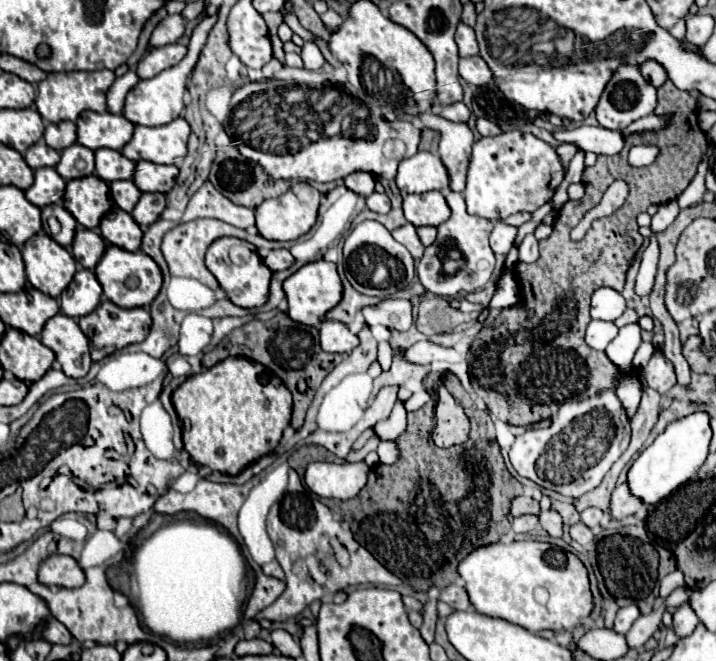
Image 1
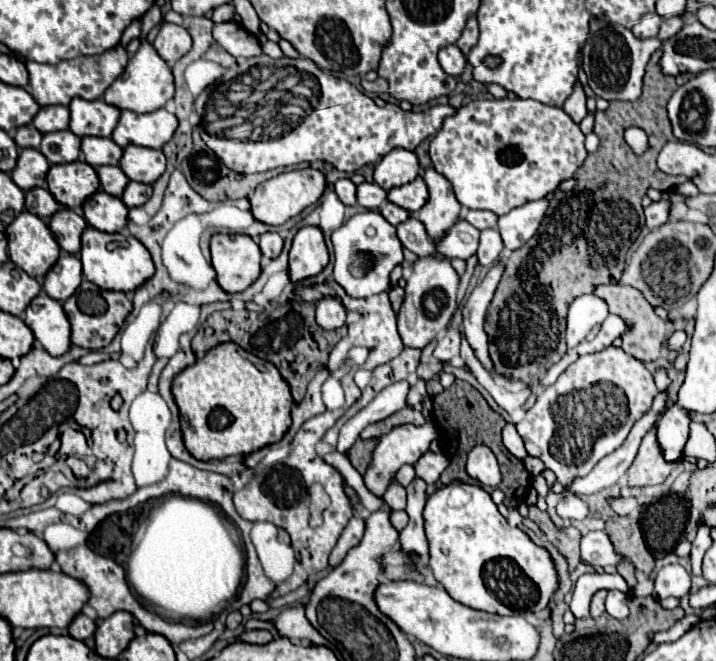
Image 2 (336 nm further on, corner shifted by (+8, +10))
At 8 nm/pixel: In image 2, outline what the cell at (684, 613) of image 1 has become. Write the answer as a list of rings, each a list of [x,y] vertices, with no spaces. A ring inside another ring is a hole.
[[[680,564],[664,566],[654,580],[656,598],[684,598],[690,592],[690,574]]]

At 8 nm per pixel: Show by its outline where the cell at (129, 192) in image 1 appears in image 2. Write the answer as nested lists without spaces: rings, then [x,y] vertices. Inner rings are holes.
[[[98,166],[96,172],[98,172],[104,192],[108,192],[112,196],[122,196],[122,192],[128,184],[128,178],[120,166]]]

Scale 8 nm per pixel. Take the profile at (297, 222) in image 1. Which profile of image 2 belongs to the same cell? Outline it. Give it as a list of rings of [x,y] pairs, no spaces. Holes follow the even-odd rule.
[[[304,168],[304,170],[290,170],[290,172],[282,172],[270,180],[266,180],[264,184],[260,184],[254,194],[250,196],[250,204],[252,204],[252,214],[256,220],[264,222],[264,224],[272,224],[272,226],[280,226],[286,220],[294,218],[296,214],[300,214],[304,208],[308,208],[310,204],[316,204],[318,198],[322,196],[326,188],[326,180],[324,174],[314,170],[314,168]]]

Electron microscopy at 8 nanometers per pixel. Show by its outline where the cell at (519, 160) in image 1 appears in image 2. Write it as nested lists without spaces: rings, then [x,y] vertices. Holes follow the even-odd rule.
[[[476,100],[458,108],[458,112],[444,120],[442,130],[434,136],[430,144],[432,166],[444,174],[456,192],[456,198],[466,208],[490,210],[498,216],[506,214],[516,206],[526,202],[540,200],[550,192],[556,192],[558,184],[566,178],[572,178],[576,170],[586,160],[584,134],[578,124],[562,110],[546,106],[536,100]]]

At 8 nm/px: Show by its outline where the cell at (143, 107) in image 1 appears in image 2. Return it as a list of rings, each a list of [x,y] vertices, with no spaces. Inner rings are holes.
[[[142,42],[142,46],[138,48],[138,52],[134,54],[134,58],[128,62],[126,70],[122,72],[122,76],[118,76],[108,90],[104,92],[104,100],[120,110],[132,110],[138,114],[144,112],[154,112],[158,108],[162,108],[170,98],[174,96],[174,78],[172,78],[172,70],[168,68],[168,64],[156,54],[156,50],[152,48],[152,44]]]

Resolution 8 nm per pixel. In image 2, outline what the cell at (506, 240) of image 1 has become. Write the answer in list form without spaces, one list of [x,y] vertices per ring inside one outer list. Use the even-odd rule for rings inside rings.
[[[494,228],[482,230],[480,248],[478,248],[478,252],[476,252],[478,264],[482,264],[482,266],[492,266],[492,264],[498,260],[502,248],[504,248],[504,246],[502,246],[502,238],[500,238],[498,230],[494,230]]]

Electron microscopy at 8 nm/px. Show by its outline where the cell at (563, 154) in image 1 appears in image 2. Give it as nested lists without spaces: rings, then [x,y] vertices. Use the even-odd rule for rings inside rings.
[[[580,84],[574,86],[574,92],[570,94],[570,98],[568,98],[566,104],[564,104],[564,112],[566,112],[576,124],[580,124],[580,120],[588,114],[588,110],[586,110],[586,96],[584,96],[584,90],[582,90]]]

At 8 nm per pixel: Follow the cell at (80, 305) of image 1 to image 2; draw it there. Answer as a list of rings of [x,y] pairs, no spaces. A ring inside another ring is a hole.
[[[62,252],[56,264],[46,274],[44,292],[54,300],[64,302],[76,292],[80,282],[82,282],[82,262],[74,254]]]

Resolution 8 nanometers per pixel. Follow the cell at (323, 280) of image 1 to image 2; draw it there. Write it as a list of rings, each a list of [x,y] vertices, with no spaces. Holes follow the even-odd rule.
[[[304,226],[296,232],[290,248],[290,280],[300,282],[320,274],[328,264],[328,248],[316,226]]]

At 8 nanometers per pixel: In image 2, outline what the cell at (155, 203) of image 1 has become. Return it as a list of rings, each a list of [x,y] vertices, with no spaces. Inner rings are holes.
[[[128,182],[122,194],[122,202],[128,208],[134,208],[134,206],[142,206],[150,196],[152,196],[152,186],[142,184],[142,182]]]

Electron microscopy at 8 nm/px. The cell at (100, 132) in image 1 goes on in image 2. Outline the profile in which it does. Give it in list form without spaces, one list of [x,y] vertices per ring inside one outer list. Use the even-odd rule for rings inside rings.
[[[74,98],[68,108],[70,108],[70,130],[80,138],[110,136],[120,118],[120,108],[106,104],[102,98],[92,102],[84,98]]]

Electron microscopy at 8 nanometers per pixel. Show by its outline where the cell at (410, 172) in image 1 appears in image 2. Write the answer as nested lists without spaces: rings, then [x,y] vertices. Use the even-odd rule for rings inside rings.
[[[400,148],[386,154],[384,160],[374,166],[374,180],[386,192],[390,188],[416,180],[418,174],[420,174],[420,164],[416,154],[410,150],[400,150]]]

